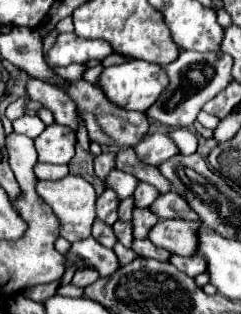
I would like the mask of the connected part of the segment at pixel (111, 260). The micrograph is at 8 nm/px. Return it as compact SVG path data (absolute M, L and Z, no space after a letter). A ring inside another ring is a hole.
M95 238L75 242L65 258L69 260L69 264L95 266L101 276L111 276L121 266L117 254L111 248L101 246Z

